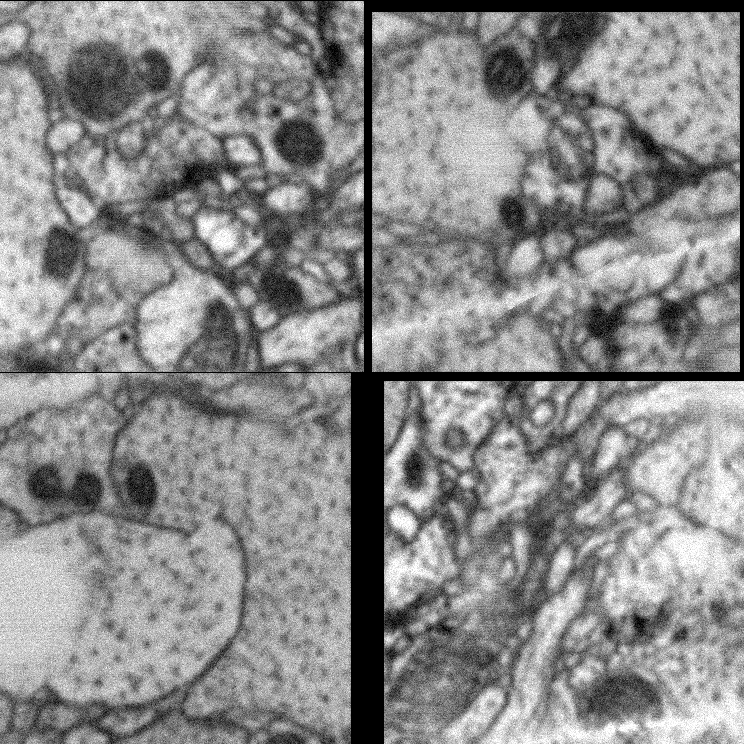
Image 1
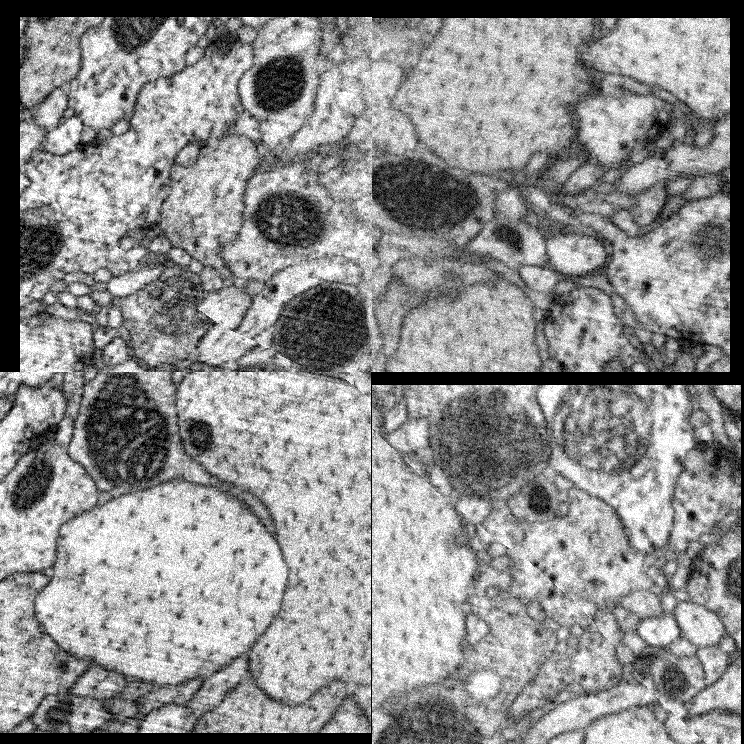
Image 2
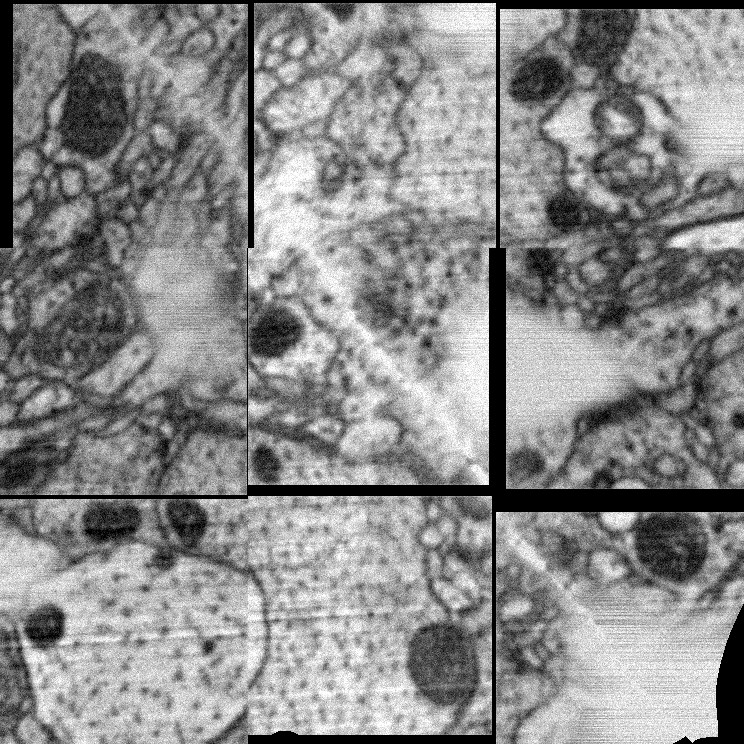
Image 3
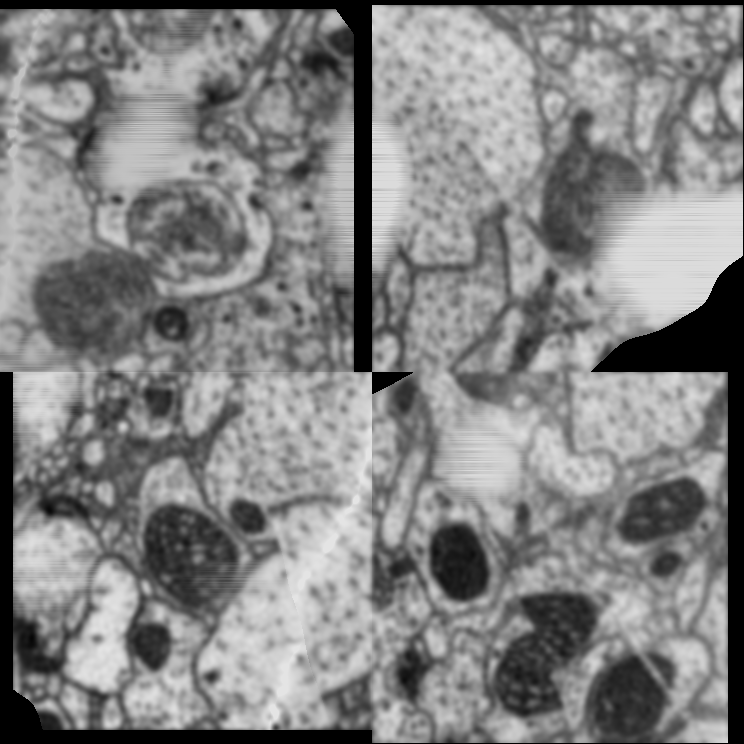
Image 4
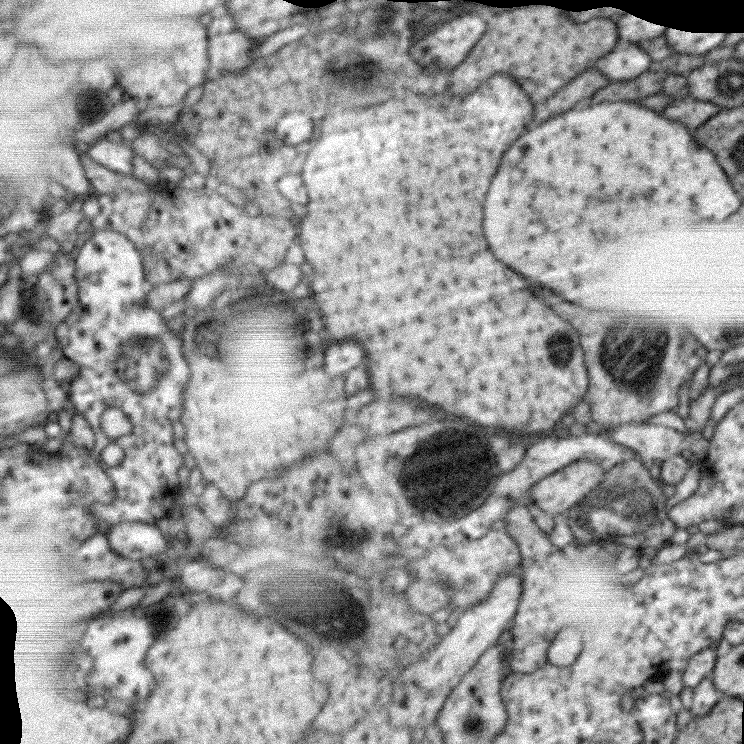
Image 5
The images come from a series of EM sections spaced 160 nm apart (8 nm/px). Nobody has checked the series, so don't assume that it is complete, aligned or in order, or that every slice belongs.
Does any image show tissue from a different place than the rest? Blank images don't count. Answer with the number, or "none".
none

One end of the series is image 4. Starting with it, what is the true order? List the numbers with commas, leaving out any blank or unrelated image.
4, 2, 5, 1, 3

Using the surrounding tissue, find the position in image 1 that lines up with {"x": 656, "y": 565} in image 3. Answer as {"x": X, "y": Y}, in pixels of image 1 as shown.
{"x": 281, "y": 162}

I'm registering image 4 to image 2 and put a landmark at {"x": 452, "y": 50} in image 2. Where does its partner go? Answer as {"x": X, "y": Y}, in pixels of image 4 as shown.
{"x": 584, "y": 389}

